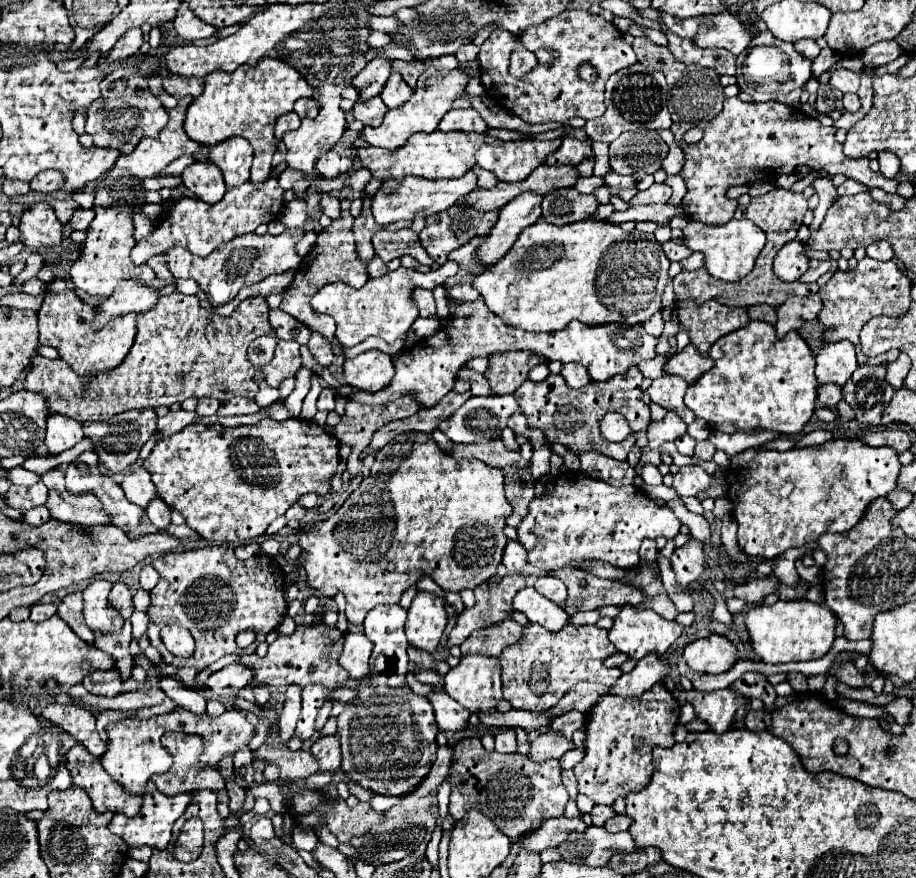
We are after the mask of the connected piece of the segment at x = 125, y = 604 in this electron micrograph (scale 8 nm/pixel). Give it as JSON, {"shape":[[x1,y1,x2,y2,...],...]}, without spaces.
{"shape":[[116,583,108,595,108,601,120,611,120,615,124,619,128,619,134,613,134,605,132,605,132,593,128,589,128,585,124,583]]}

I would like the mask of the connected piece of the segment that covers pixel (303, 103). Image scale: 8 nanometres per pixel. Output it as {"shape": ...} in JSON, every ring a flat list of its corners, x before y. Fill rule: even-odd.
{"shape":[[298,99,294,105,294,111,304,119,304,117,316,117,316,113,320,111,318,101,314,99]]}

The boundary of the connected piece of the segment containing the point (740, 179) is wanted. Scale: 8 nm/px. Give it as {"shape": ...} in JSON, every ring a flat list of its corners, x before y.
{"shape":[[738,97,724,99,724,109,706,123,698,123,704,131,704,139,696,145,684,143,684,133,690,129,688,123,672,123,676,143,684,151,684,167,680,177,684,179,688,193,682,199,690,213,686,217,702,221,706,225,724,225,734,217,738,201,728,199,726,191,734,185,748,185,762,177,790,175,796,167,806,165,814,171,824,171,828,175,846,175,870,189,878,187,886,193,896,193,898,181,886,179,880,171,870,171,870,159,848,159,842,145,834,139,836,127,824,127,820,121,804,115,800,109,782,105,778,101,766,103,746,103]]}

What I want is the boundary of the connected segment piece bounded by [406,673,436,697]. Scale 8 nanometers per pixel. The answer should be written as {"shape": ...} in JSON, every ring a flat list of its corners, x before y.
{"shape":[[408,673,408,675,406,675,406,679,408,679,408,685,412,687,412,691,414,691,414,693,418,693,418,695,422,695,422,697,428,697,428,693,432,693,432,691,436,689,436,685,418,683,418,681,414,679,414,675,412,675,412,673]]}

